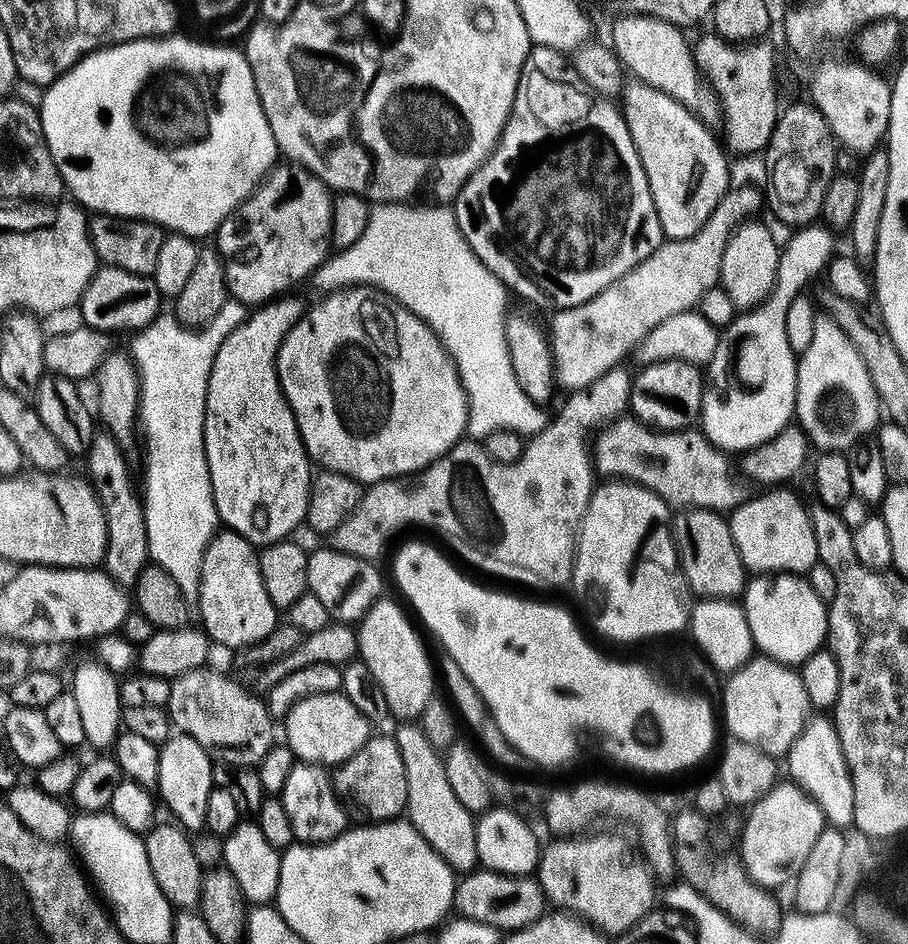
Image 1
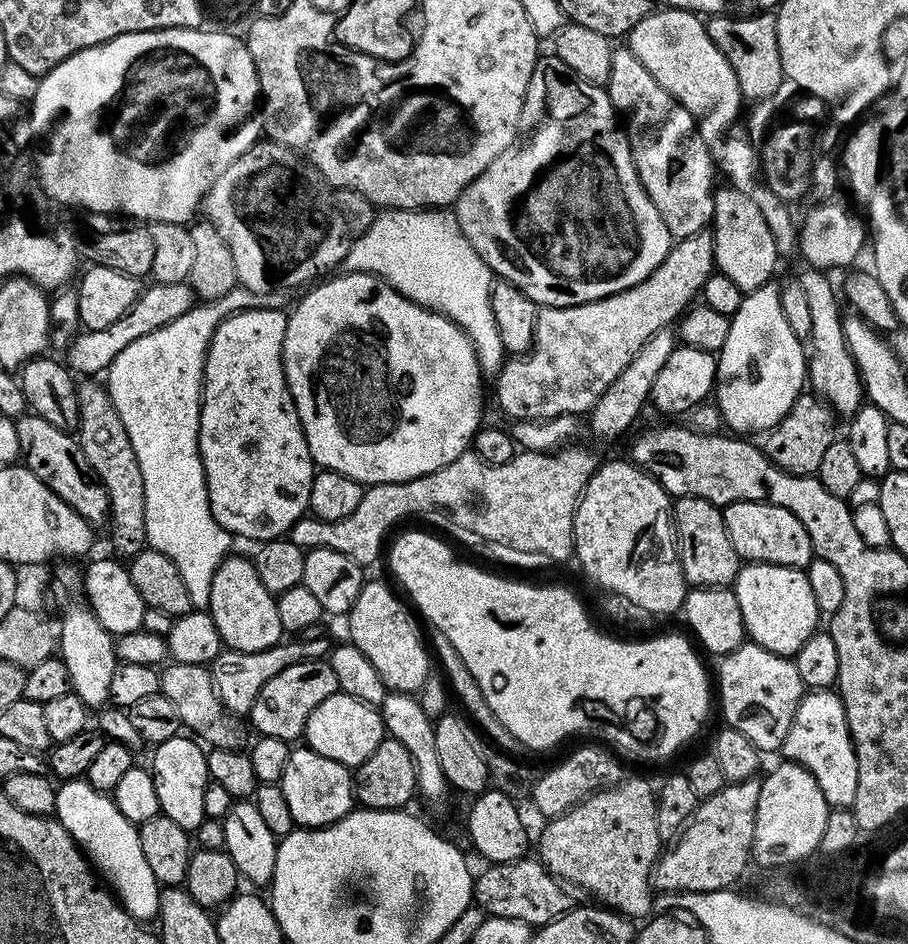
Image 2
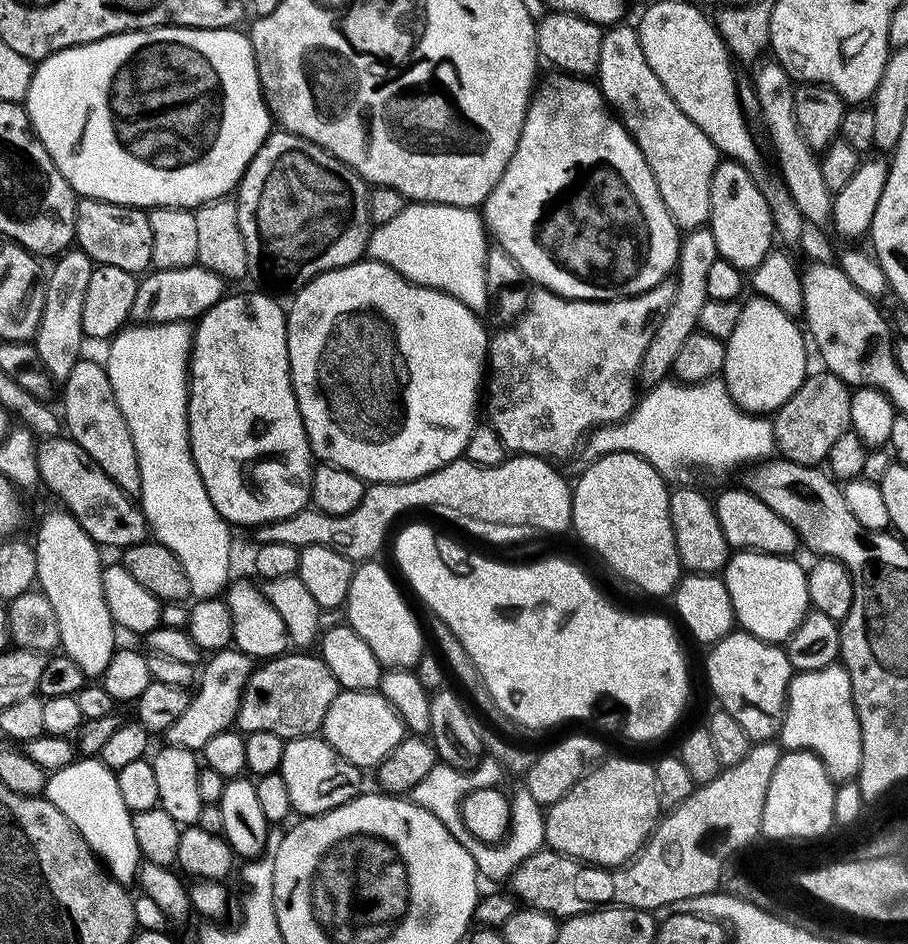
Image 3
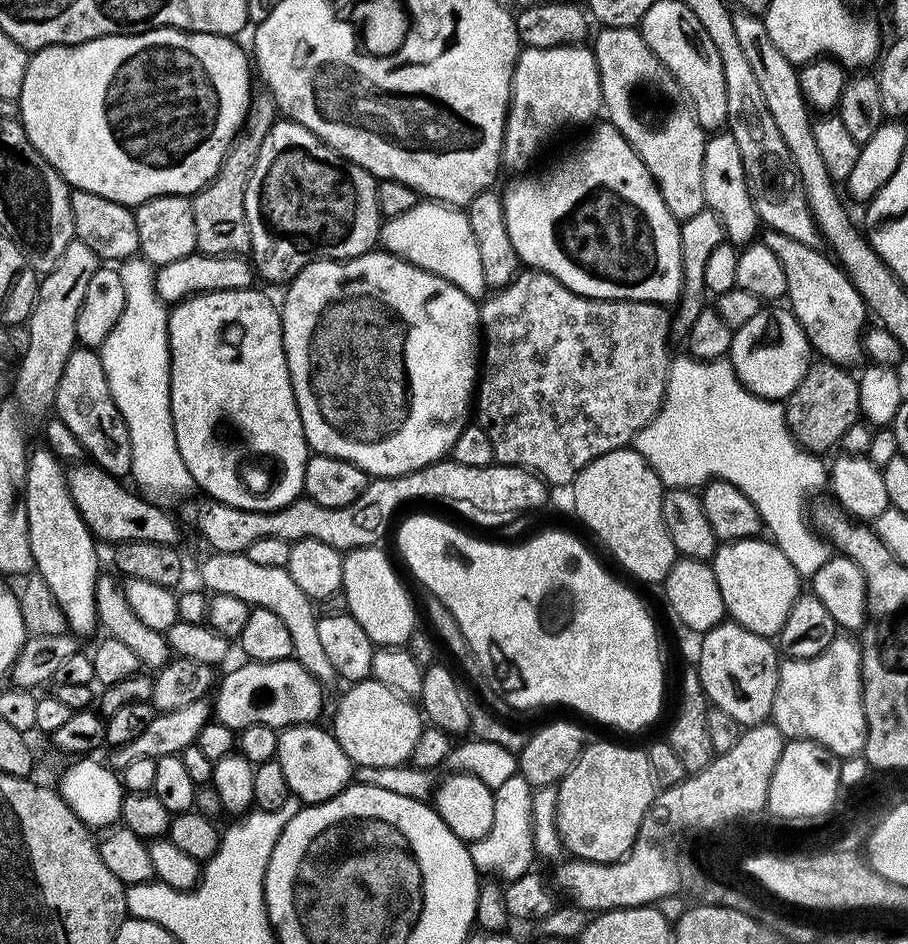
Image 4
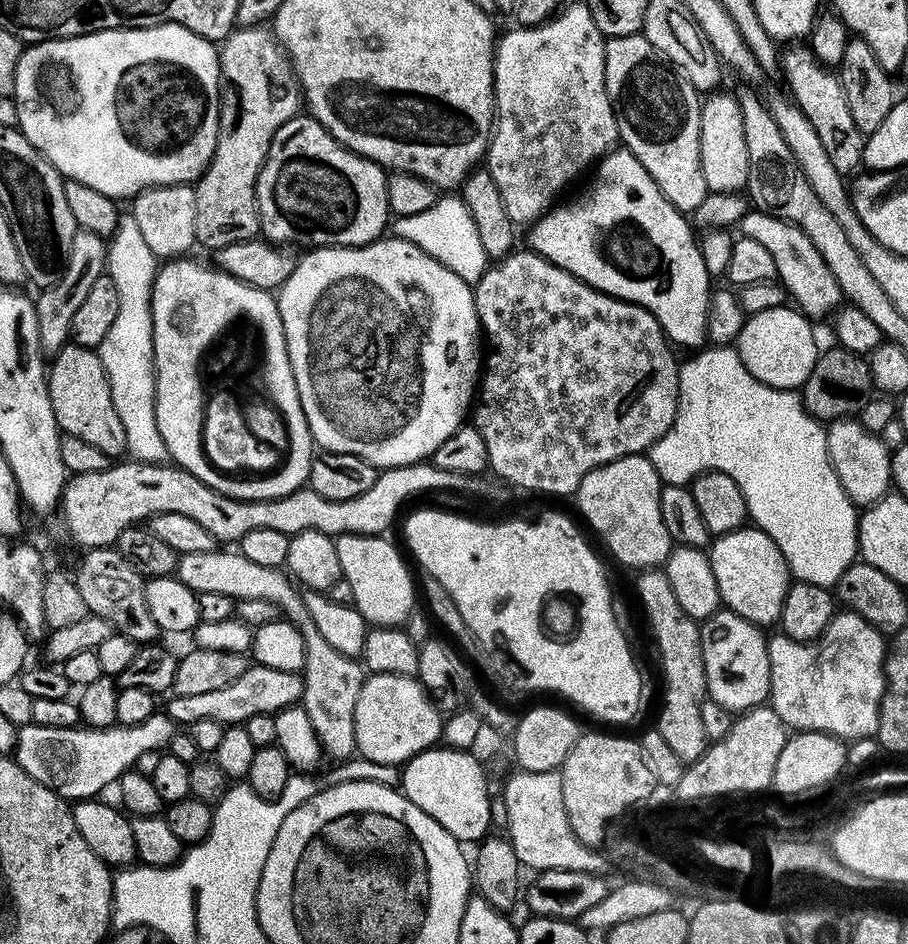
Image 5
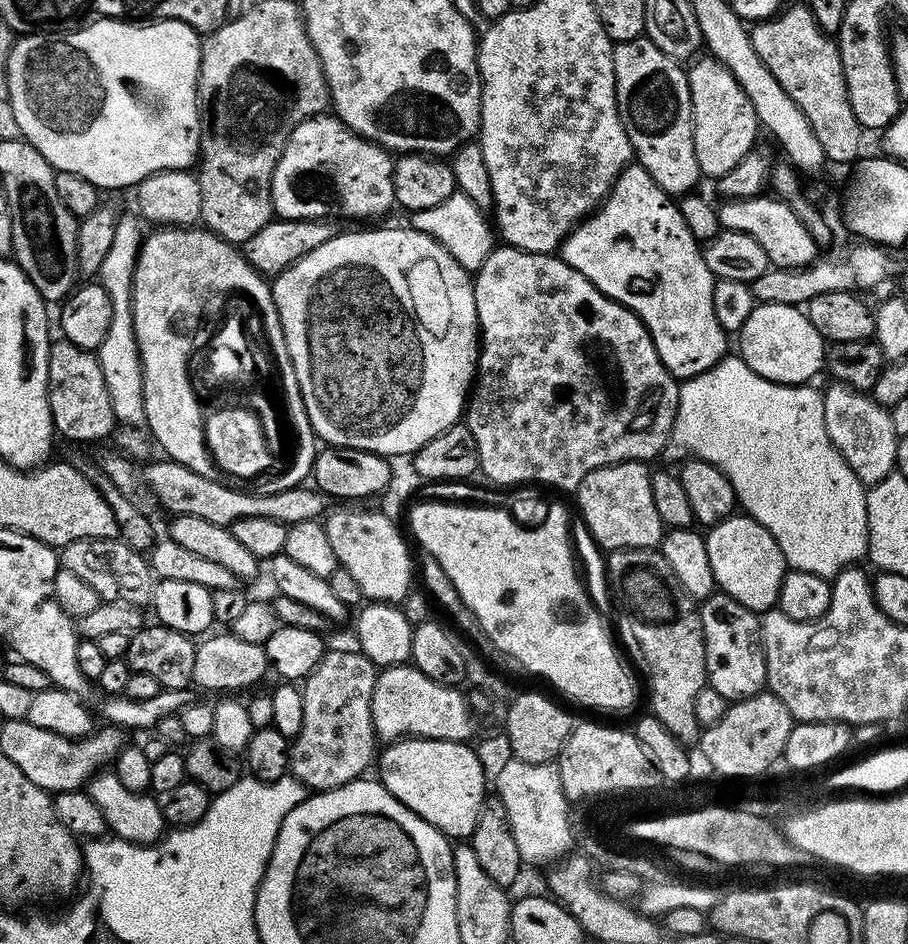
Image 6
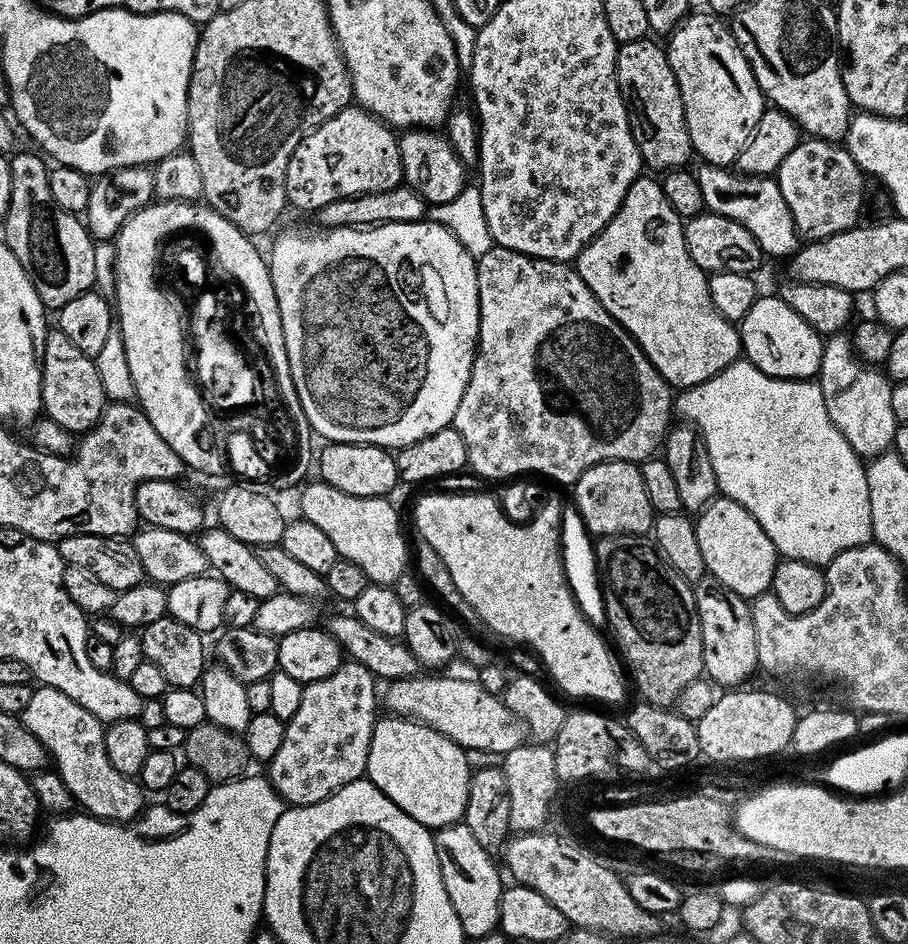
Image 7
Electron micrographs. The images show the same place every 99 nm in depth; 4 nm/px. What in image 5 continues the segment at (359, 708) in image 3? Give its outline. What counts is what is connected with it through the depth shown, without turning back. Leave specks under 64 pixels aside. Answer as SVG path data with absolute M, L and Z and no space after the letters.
M373 672L365 679L362 694L358 694L358 706L354 708L354 738L356 752L370 762L403 766L411 756L431 748L441 739L445 717L437 708L416 676L399 676L389 672Z

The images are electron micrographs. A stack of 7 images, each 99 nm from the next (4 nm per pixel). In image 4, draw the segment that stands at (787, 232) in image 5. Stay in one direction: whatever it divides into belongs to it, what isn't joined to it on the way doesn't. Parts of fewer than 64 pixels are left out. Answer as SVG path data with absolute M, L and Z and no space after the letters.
M768 230L763 233L762 242L778 254L778 262L782 262L782 270L786 270L786 300L792 303L790 311L802 326L811 351L832 364L853 366L862 360L862 337L866 331L864 319L869 319L870 313L844 269L831 255L823 256L820 248L802 246L802 242L786 238L786 234Z

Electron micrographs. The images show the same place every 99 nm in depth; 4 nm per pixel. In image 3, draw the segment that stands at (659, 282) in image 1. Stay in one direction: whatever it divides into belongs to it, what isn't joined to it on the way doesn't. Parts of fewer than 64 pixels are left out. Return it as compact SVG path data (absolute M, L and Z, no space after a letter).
M671 279L663 280L658 286L654 286L650 290L646 290L642 294L637 296L623 296L620 300L567 300L562 298L558 294L548 292L545 288L537 287L535 290L529 291L528 301L524 307L524 313L521 316L516 317L511 324L501 327L501 332L493 331L491 333L488 342L488 358L486 361L486 404L488 400L488 416L486 416L487 423L491 424L492 429L498 434L498 438L502 438L505 449L509 453L519 454L521 456L543 456L545 458L556 458L552 456L568 456L572 451L581 447L582 441L585 439L586 434L591 433L593 430L598 428L604 428L607 424L618 424L620 421L625 420L626 417L632 413L632 409L635 408L638 401L638 376L637 373L640 371L640 363L642 358L646 354L646 348L650 346L650 338L652 337L652 329L656 327L657 322L665 316L670 310L670 302L674 302L674 290L676 289L675 283Z

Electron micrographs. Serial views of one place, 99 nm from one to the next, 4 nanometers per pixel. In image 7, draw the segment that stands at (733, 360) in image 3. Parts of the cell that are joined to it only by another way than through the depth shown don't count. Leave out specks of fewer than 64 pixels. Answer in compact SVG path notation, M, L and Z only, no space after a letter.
M761 295L757 298L754 306L750 306L743 320L739 321L738 331L743 355L755 368L765 372L767 376L777 376L779 380L806 380L819 373L824 353L824 340L820 333L815 332L805 320L798 318L798 314L794 314L794 310L790 310L790 306L786 306L786 302L782 302L779 295Z

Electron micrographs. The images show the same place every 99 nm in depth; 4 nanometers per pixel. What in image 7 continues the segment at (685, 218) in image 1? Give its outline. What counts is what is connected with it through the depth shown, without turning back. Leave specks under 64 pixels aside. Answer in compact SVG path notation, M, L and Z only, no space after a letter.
M645 38L620 44L616 49L616 81L628 105L628 121L641 161L659 170L683 168L694 153L686 130L682 94L678 78L674 78L674 70L670 70L667 51L655 42L655 39Z

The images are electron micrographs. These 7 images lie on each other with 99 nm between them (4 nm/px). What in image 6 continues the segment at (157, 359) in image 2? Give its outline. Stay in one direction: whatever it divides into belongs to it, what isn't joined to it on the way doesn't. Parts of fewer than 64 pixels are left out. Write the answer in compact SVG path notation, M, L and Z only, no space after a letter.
M121 215L117 219L114 242L110 242L110 250L106 253L106 259L102 261L98 273L98 282L106 290L106 294L110 294L110 306L114 306L114 318L110 318L110 330L98 349L98 359L102 366L102 374L106 378L106 386L110 390L114 414L117 421L124 426L144 424L144 383L140 351L136 345L132 321L132 275L142 243L142 224L135 215L132 216Z

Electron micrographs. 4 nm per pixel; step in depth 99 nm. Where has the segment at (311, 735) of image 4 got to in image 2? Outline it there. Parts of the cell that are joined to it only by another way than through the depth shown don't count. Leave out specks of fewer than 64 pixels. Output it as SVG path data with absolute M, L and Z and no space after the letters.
M307 746L293 747L288 753L286 764L279 781L282 794L286 794L286 802L290 806L290 814L294 814L294 822L301 828L324 828L327 824L338 822L354 808L354 772L342 762L334 762L334 758L322 758Z

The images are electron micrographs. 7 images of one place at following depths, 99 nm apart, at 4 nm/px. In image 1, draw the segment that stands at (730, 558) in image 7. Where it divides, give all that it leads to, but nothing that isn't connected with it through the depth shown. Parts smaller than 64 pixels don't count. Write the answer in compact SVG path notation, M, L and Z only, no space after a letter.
M760 574L747 581L742 597L753 645L779 664L799 666L828 639L828 610L800 574Z

